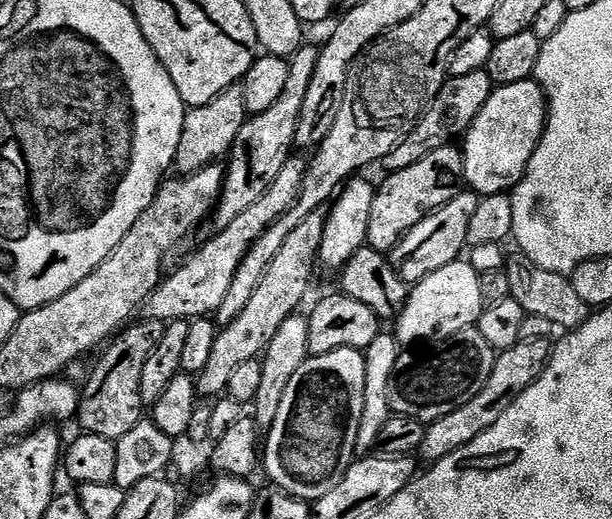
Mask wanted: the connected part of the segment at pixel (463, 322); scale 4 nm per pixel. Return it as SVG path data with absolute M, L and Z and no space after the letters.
M459 258L451 265L443 265L443 269L435 269L435 273L412 284L405 308L395 320L398 344L420 345L476 328L481 312L486 308L483 293L479 293L480 280L479 272L464 258Z

